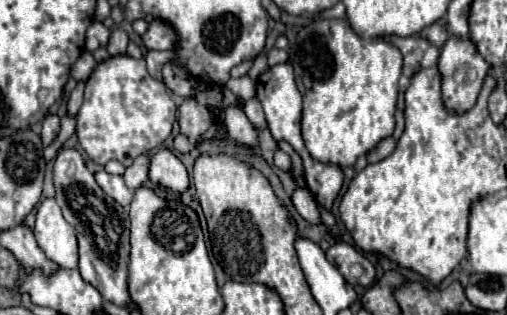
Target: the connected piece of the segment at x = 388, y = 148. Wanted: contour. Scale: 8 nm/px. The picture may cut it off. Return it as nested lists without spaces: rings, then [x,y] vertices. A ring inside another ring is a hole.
[[[384,138],[382,142],[378,142],[378,146],[376,146],[374,150],[370,150],[370,152],[366,154],[366,160],[368,160],[368,162],[380,162],[382,158],[386,158],[386,156],[394,150],[394,146],[396,146],[394,138]]]

